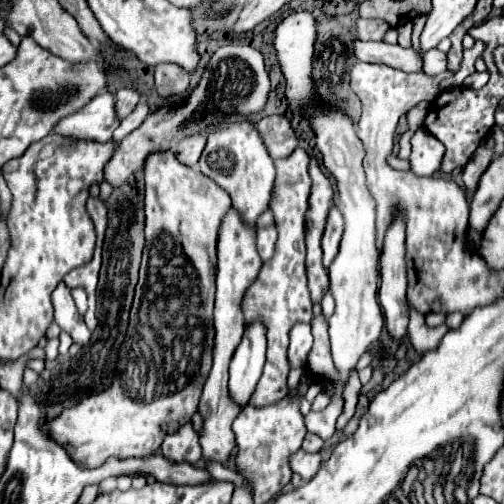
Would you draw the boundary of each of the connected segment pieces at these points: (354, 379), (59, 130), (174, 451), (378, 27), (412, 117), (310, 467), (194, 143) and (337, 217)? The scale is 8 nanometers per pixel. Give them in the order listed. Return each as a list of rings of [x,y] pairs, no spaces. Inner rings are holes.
[[[354,371],[348,379],[348,383],[344,386],[344,407],[342,414],[336,422],[336,429],[342,431],[346,427],[348,421],[353,417],[358,403],[358,395],[360,395],[360,381],[358,381],[358,373]]]
[[[100,91],[82,111],[60,119],[54,125],[56,135],[62,137],[80,137],[92,141],[110,141],[112,131],[118,127],[116,111],[114,111],[114,95],[108,91]]]
[[[188,421],[184,423],[176,433],[166,435],[162,443],[162,455],[170,461],[176,463],[198,463],[202,459],[200,453],[200,443],[198,443],[198,433],[194,431],[194,425]]]
[[[356,19],[356,35],[358,39],[372,39],[372,41],[382,41],[384,33],[390,29],[390,25],[382,19]]]
[[[418,103],[408,111],[406,118],[411,131],[415,132],[423,126],[426,115],[428,115],[428,107],[430,107],[430,103]]]
[[[304,449],[296,451],[290,457],[290,469],[294,473],[298,473],[304,481],[308,481],[308,479],[312,479],[316,475],[316,471],[320,469],[320,463],[322,463],[320,453],[306,453]]]
[[[192,135],[190,139],[182,139],[182,143],[176,147],[176,157],[188,167],[196,167],[204,151],[204,145],[206,145],[206,135]]]
[[[332,207],[330,215],[328,215],[328,223],[326,223],[326,231],[322,237],[322,249],[324,249],[324,267],[328,269],[330,263],[334,261],[336,253],[338,253],[338,245],[342,239],[342,231],[344,231],[344,217],[342,213]]]

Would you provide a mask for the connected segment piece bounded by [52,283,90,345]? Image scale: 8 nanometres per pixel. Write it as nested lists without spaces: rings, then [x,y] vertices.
[[[60,283],[52,293],[52,303],[54,303],[54,321],[60,325],[60,329],[66,331],[74,339],[74,343],[86,345],[90,341],[90,329],[86,327],[82,315],[78,313],[70,289],[64,283]]]

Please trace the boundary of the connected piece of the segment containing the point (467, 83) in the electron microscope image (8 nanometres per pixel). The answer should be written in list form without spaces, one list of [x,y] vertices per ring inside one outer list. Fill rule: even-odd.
[[[488,71],[484,73],[472,73],[470,77],[464,79],[464,87],[470,87],[470,89],[482,89],[486,83],[488,83]]]

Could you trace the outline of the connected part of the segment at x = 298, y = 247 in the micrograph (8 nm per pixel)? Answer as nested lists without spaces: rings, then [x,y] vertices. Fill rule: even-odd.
[[[296,149],[286,159],[276,159],[276,181],[270,199],[270,211],[274,215],[274,223],[278,229],[278,243],[274,249],[274,257],[262,263],[262,269],[256,281],[248,287],[246,297],[242,299],[240,307],[244,311],[244,323],[250,325],[254,321],[262,321],[266,327],[268,339],[268,353],[264,373],[258,381],[258,393],[250,397],[250,403],[256,407],[276,403],[288,393],[286,377],[290,371],[286,349],[288,349],[288,333],[296,323],[310,323],[312,321],[312,301],[310,291],[306,285],[306,245],[304,245],[304,215],[308,211],[308,197],[310,197],[310,175],[308,175],[308,153],[304,149]]]

